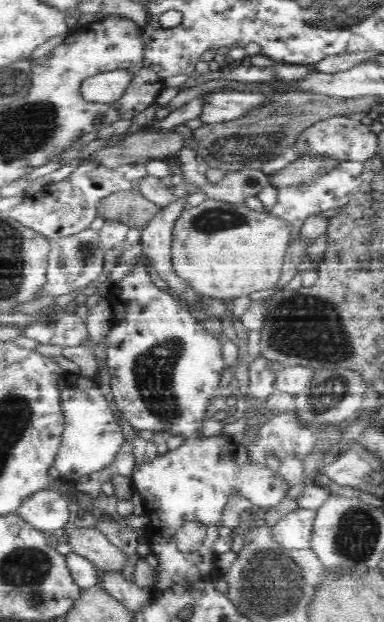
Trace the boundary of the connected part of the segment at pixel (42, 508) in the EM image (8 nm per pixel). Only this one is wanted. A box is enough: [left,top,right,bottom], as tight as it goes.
[16,490,70,536]

